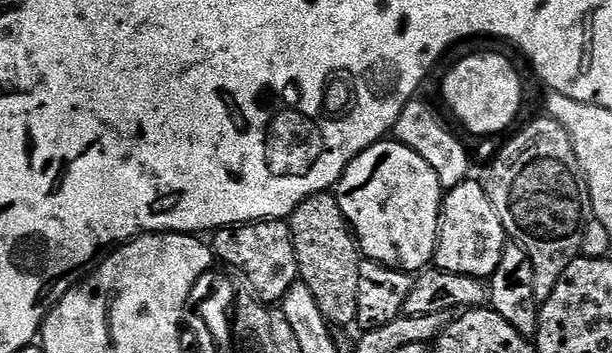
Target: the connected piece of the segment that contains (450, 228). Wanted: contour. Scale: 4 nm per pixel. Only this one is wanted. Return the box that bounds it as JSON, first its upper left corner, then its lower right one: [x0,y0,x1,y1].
[434,180,506,280]

